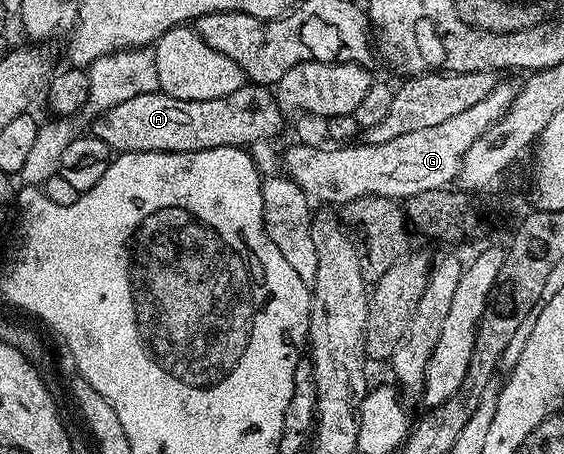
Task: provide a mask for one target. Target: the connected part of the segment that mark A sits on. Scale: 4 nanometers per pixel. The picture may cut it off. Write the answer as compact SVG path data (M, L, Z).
M246 85L235 89L235 93L227 93L227 97L214 97L211 101L183 101L158 89L130 98L113 109L107 109L92 120L91 134L103 141L103 145L107 145L110 152L122 155L144 151L206 151L220 147L249 149L252 148L252 143L275 138L281 131L281 118L283 112L277 104L276 94L265 85Z

